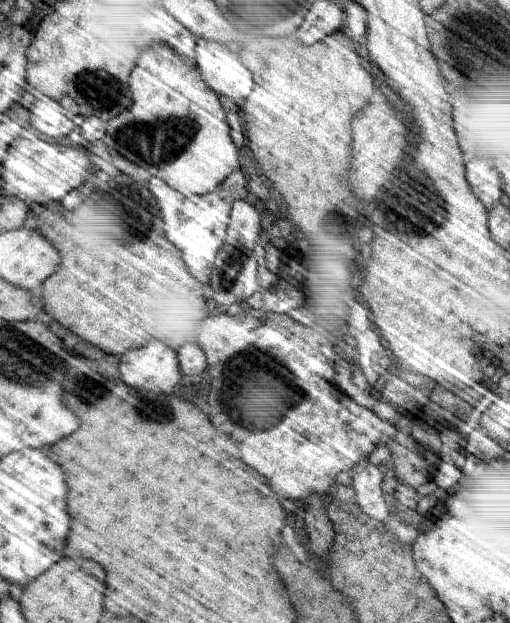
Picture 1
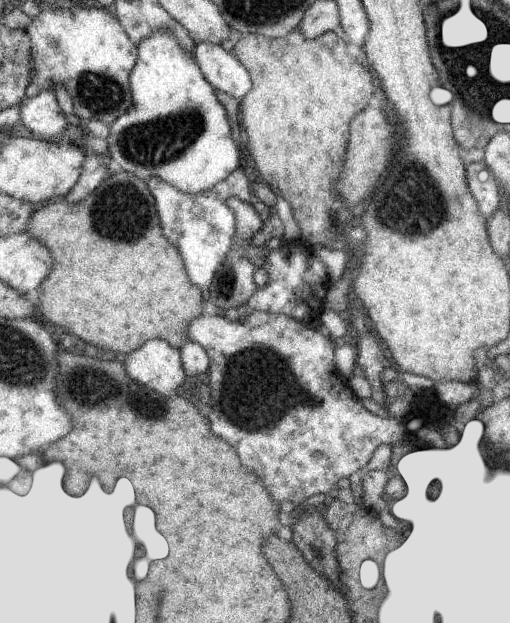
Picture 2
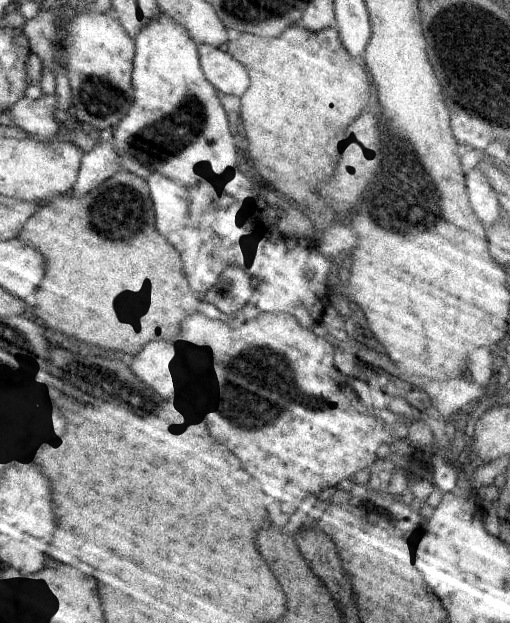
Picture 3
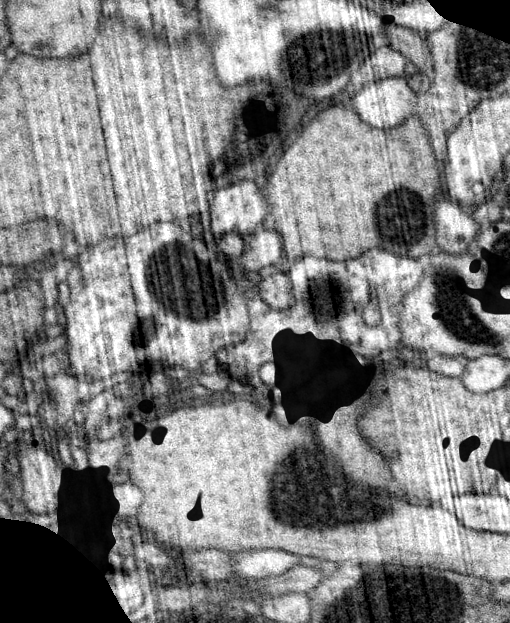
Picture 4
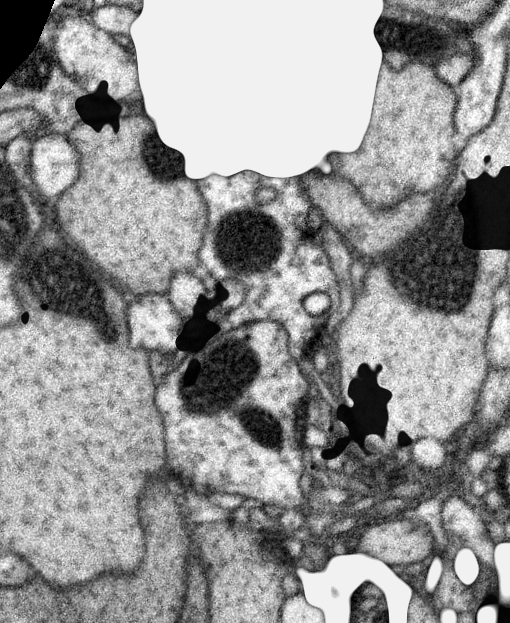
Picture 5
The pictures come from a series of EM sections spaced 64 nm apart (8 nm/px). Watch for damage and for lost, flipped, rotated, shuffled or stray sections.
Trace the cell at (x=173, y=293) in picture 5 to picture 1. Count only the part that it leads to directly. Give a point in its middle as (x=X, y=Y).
(x=275, y=392)

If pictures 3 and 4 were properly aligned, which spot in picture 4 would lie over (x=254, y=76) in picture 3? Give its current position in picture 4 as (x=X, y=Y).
(x=473, y=401)

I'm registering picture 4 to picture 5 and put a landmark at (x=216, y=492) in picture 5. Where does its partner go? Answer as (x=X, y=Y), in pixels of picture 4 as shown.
(x=71, y=290)

